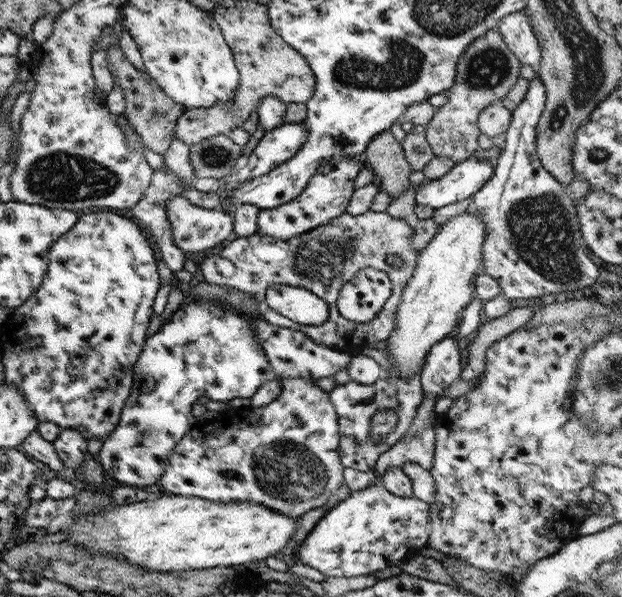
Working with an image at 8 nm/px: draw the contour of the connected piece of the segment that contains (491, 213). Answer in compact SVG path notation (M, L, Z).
M539 78L528 82L524 99L511 111L511 120L503 134L504 148L499 152L492 178L471 195L472 210L483 220L487 235L481 255L484 274L494 278L501 294L512 300L520 298L545 301L570 296L574 290L594 286L598 268L590 261L584 247L575 205L568 188L560 185L541 165L535 151L535 130L545 106L545 89Z

